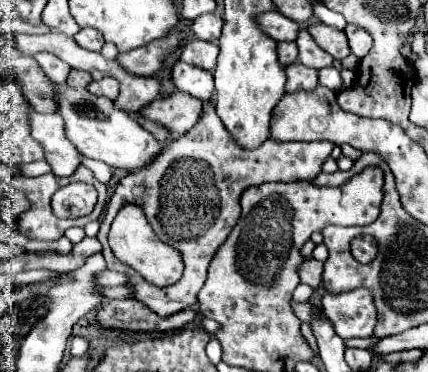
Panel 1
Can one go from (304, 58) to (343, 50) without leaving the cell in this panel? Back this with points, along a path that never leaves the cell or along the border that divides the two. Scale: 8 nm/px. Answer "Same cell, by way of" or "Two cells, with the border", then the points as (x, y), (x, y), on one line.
Two cells, with the border (308, 29), (317, 45), (323, 51), (329, 53), (334, 60)

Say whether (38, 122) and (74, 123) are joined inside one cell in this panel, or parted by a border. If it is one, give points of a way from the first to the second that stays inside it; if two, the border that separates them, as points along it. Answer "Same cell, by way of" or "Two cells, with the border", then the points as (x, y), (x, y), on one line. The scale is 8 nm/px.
Two cells, with the border (56, 112), (61, 115), (64, 121), (64, 132), (67, 139), (82, 156)

